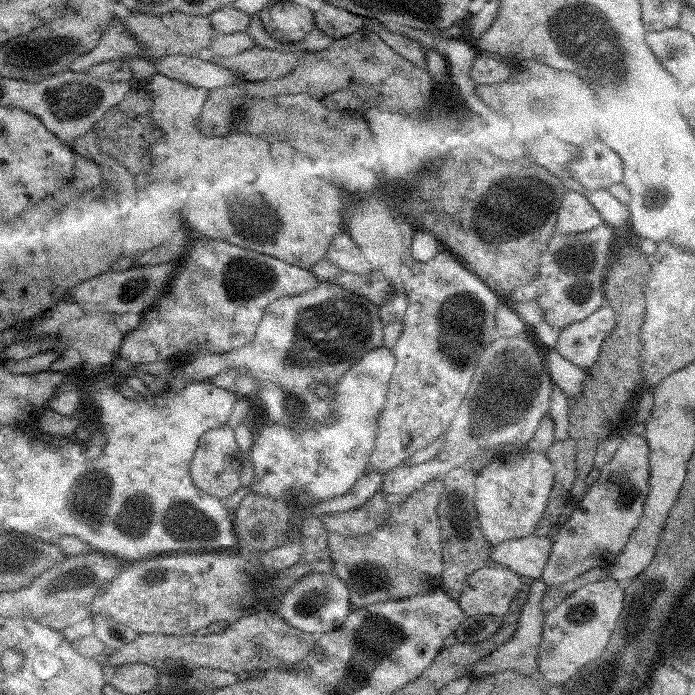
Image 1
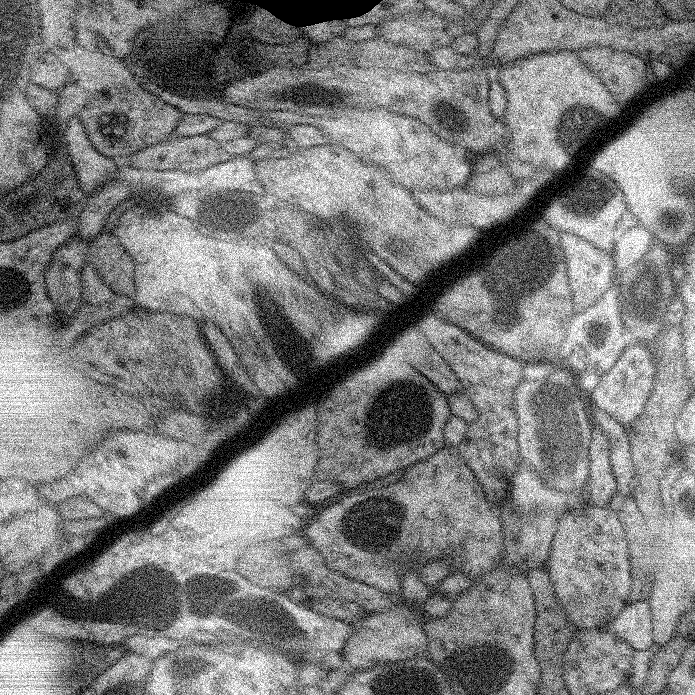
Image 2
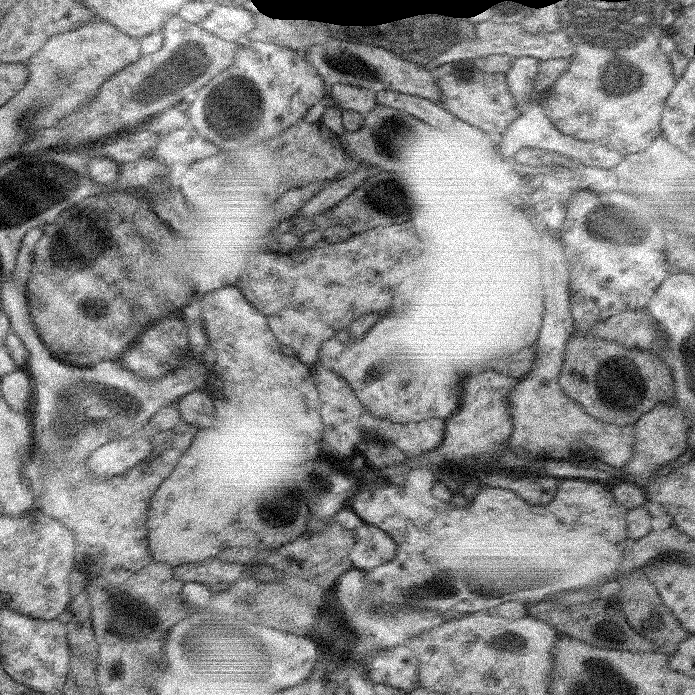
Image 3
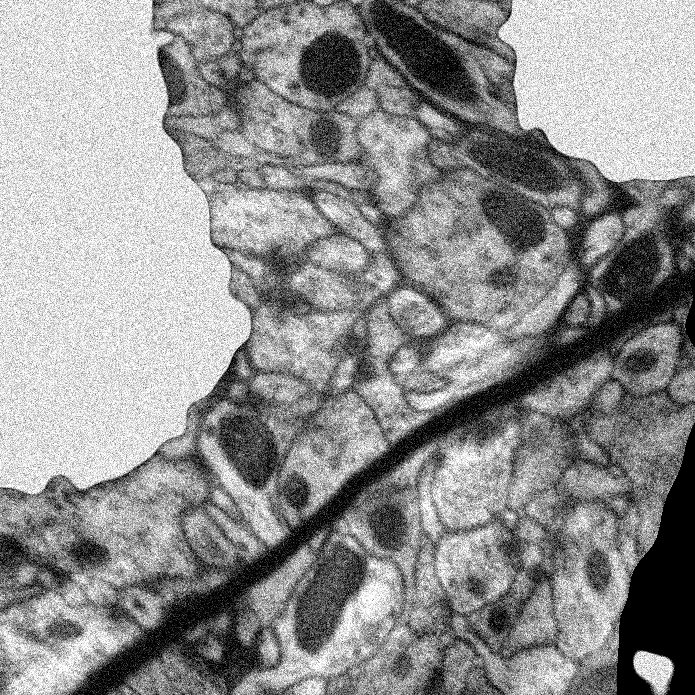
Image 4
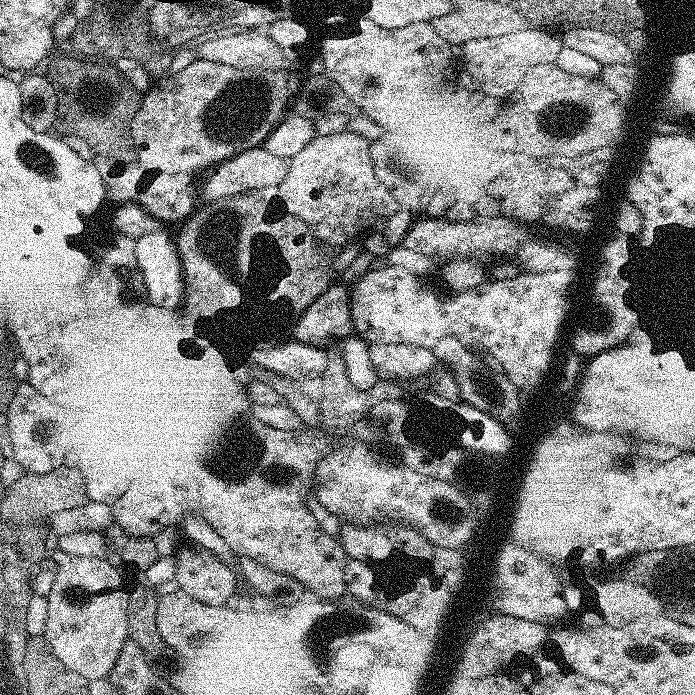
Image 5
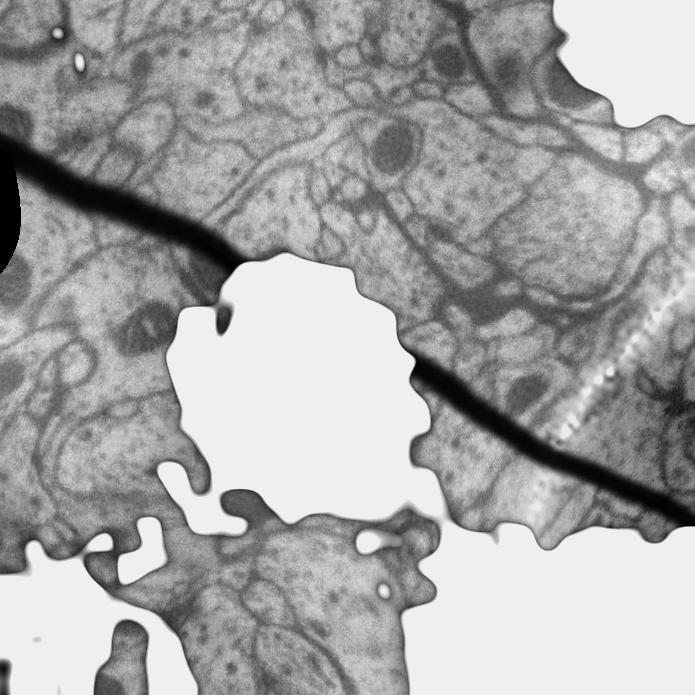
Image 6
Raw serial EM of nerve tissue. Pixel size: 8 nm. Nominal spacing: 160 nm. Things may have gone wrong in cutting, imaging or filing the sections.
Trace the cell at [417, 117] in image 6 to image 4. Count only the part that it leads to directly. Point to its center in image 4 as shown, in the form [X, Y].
[391, 148]

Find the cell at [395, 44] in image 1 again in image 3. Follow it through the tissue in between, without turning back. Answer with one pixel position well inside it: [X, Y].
[179, 146]

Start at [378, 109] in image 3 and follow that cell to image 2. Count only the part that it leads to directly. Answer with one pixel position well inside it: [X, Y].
[191, 155]

